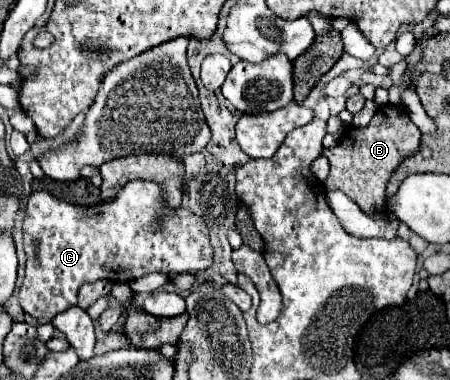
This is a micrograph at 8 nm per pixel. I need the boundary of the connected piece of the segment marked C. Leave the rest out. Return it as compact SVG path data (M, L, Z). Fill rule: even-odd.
M128 182L128 186L124 186L120 192L118 192L118 196L116 196L116 200L112 200L110 204L98 204L98 206L92 206L92 208L80 208L80 206L74 206L74 204L68 204L68 202L64 202L64 200L58 200L58 198L54 198L50 192L44 192L44 190L40 190L40 192L32 192L30 194L30 198L28 198L28 206L26 206L26 220L24 220L24 248L26 248L26 256L28 256L28 262L26 262L26 278L24 278L24 284L22 284L22 288L20 288L20 306L24 308L24 312L26 314L30 314L30 316L34 316L34 318L54 318L56 314L60 314L60 312L66 312L68 308L72 308L72 306L76 306L76 296L78 296L78 288L84 284L84 282L94 282L94 280L112 280L112 282L130 282L130 280L136 280L136 278L140 278L140 276L144 276L144 274L150 274L150 272L166 272L166 274L172 274L172 272L176 272L176 274L180 274L180 272L190 272L190 274L194 274L194 272L200 272L200 270L206 270L210 264L212 264L212 248L210 248L210 242L208 242L208 230L204 228L204 220L202 218L198 218L198 216L192 216L192 212L188 212L188 210L184 210L184 208L178 208L178 210L174 210L174 212L164 212L164 216L162 216L162 208L164 208L164 202L162 202L162 190L160 190L160 186L156 184L156 182ZM162 216L162 222L160 222L160 226L154 230L154 220L156 218L160 218Z

